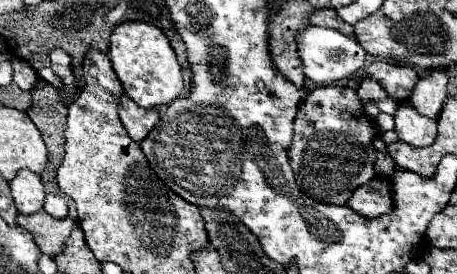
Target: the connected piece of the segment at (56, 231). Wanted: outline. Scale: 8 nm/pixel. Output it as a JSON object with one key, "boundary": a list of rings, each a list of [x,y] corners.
{"boundary":[[[41,209],[33,215],[17,215],[17,225],[25,227],[33,235],[41,253],[55,257],[65,247],[75,221],[69,217],[53,219],[47,211]]]}

